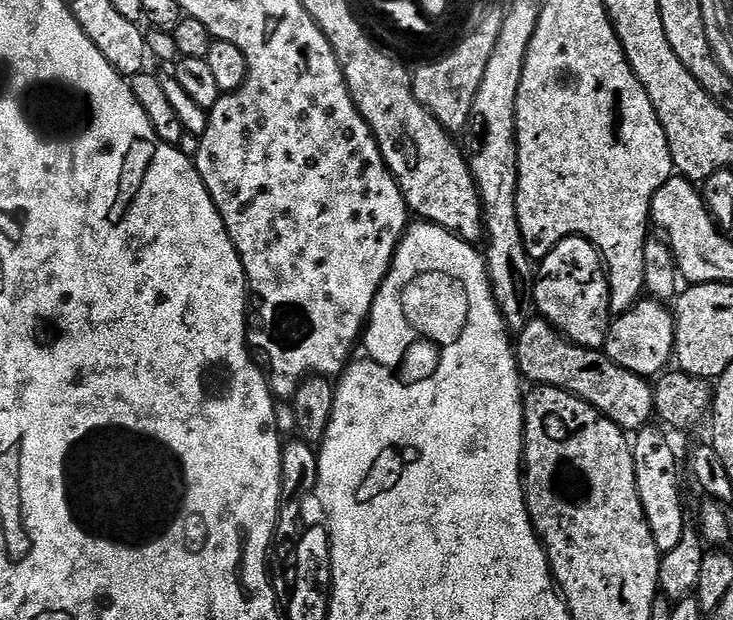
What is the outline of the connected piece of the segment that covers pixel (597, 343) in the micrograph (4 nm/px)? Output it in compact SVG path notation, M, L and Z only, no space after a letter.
M581 236L567 237L539 261L538 275L534 280L534 308L575 344L603 349L610 323L608 277L606 265L590 241Z

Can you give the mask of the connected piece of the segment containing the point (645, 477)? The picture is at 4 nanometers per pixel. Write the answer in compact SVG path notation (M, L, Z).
M656 426L640 429L635 433L631 445L642 510L646 514L654 546L663 554L674 550L674 546L682 542L686 521L684 521L684 500L680 497L680 464L676 461L676 452L672 449L671 442L659 430L661 431Z

